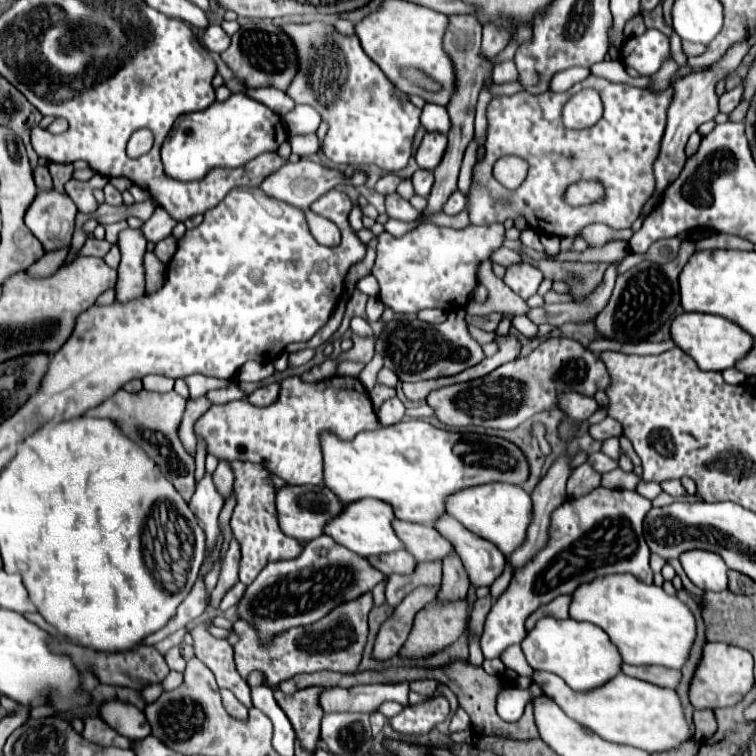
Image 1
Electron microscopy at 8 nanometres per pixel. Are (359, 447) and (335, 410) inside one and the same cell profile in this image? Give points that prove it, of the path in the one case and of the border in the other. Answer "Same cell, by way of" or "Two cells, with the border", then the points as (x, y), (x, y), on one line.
Two cells, with the border (324, 485), (324, 459), (321, 437), (325, 433), (332, 433), (340, 438), (340, 440), (352, 441), (360, 432), (379, 430), (381, 427)

